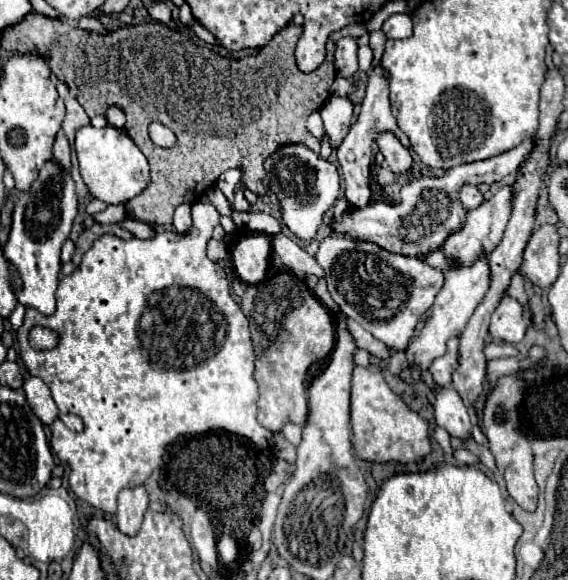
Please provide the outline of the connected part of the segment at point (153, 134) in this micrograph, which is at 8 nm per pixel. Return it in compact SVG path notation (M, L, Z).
M152 122L150 128L148 128L148 132L150 132L150 140L152 140L156 146L172 146L172 144L176 144L174 132L172 132L170 128L162 126L160 122Z

